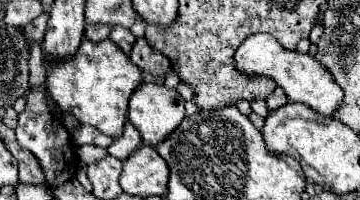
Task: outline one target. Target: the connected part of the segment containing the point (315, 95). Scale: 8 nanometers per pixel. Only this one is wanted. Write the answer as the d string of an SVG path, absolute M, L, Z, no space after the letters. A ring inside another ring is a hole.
M259 33L251 35L241 43L241 47L235 53L235 65L241 73L247 75L263 75L275 79L275 83L285 91L289 101L305 103L313 111L317 111L323 117L331 117L333 111L341 103L341 87L335 83L335 79L329 75L327 67L321 65L317 59L311 55L301 55L301 53L291 53L285 51L271 35Z

